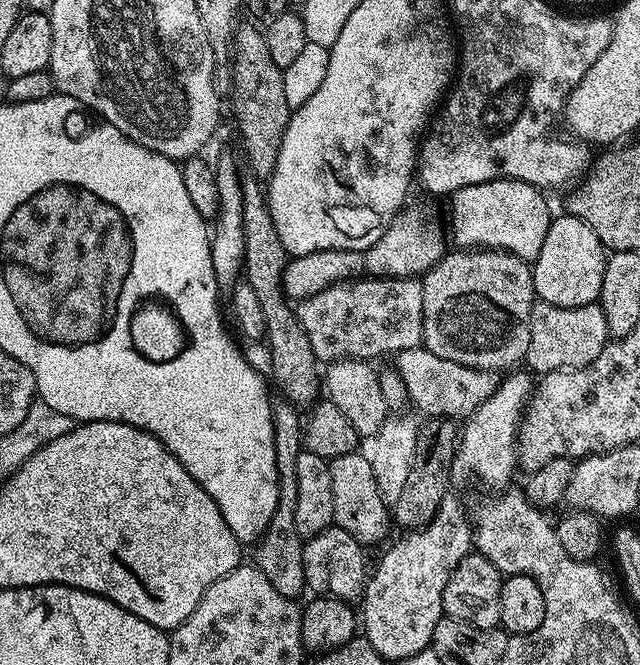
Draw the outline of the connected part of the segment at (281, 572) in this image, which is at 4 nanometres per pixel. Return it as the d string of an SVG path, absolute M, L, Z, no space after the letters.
M280 398L275 401L272 410L272 425L274 426L274 458L280 475L280 497L278 506L274 510L272 524L268 527L262 543L255 549L257 552L256 560L254 560L255 567L260 568L262 574L266 574L266 578L270 578L270 586L274 586L274 590L278 590L278 594L282 594L287 600L296 600L303 592L306 592L302 566L304 544L294 526L294 506L298 502L296 467L298 454L304 448L302 416L296 412L299 412L297 405L291 404L289 400Z

